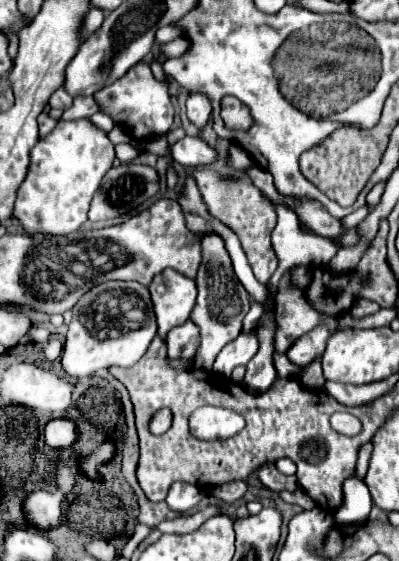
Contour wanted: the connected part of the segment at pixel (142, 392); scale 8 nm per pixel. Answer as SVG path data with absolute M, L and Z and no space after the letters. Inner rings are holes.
M156 336L148 352L130 368L112 366L110 372L128 388L134 412L136 426L140 436L140 462L138 462L138 482L152 502L166 498L168 488L174 482L190 482L198 488L220 486L230 480L246 480L254 468L266 460L290 458L298 466L298 482L306 494L320 506L330 512L342 506L344 494L342 484L346 478L356 474L358 450L372 436L348 438L340 436L330 428L328 418L334 412L352 412L360 414L360 408L346 408L338 404L330 394L322 390L304 390L296 378L278 378L272 388L262 394L252 394L230 378L216 376L208 370L188 368L176 370L168 362L166 346L160 336ZM170 406L174 420L166 434L154 436L148 428L148 422L154 414L154 408ZM196 406L224 406L240 412L246 418L246 428L228 440L200 440L192 436L188 428L190 414Z

